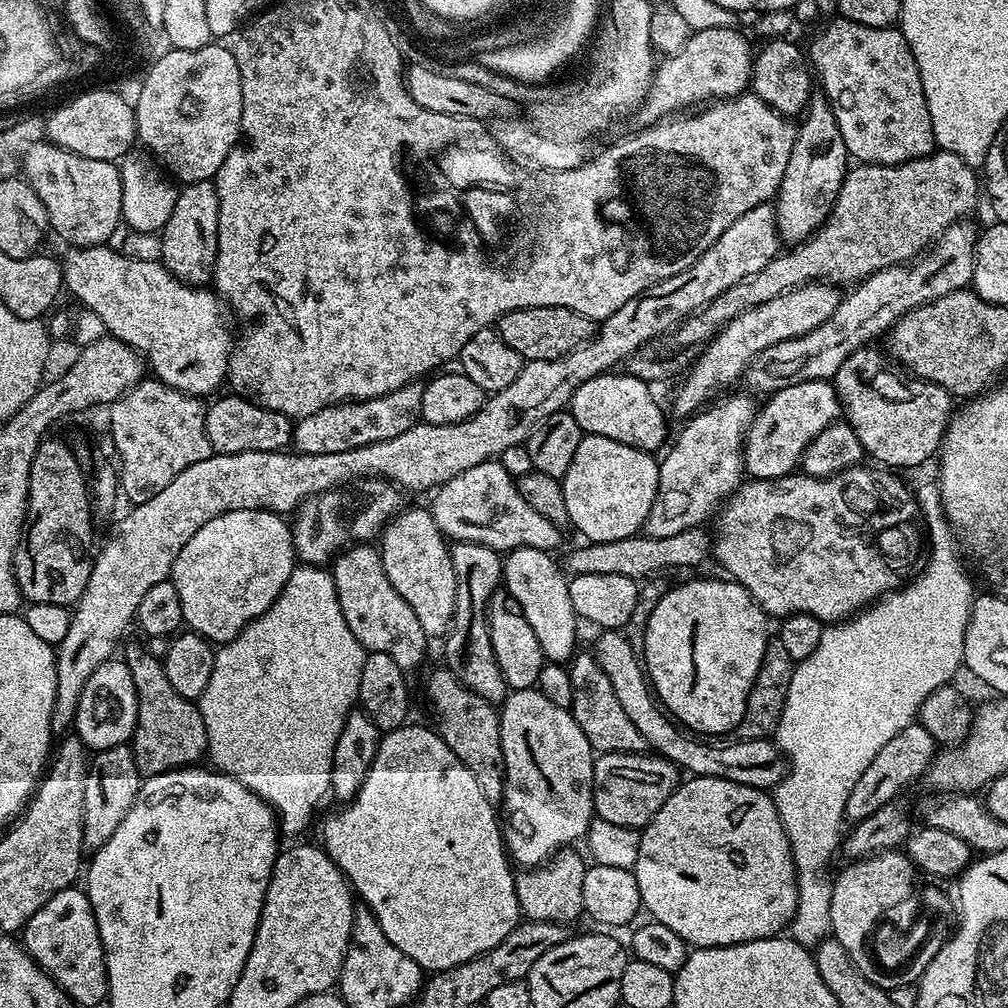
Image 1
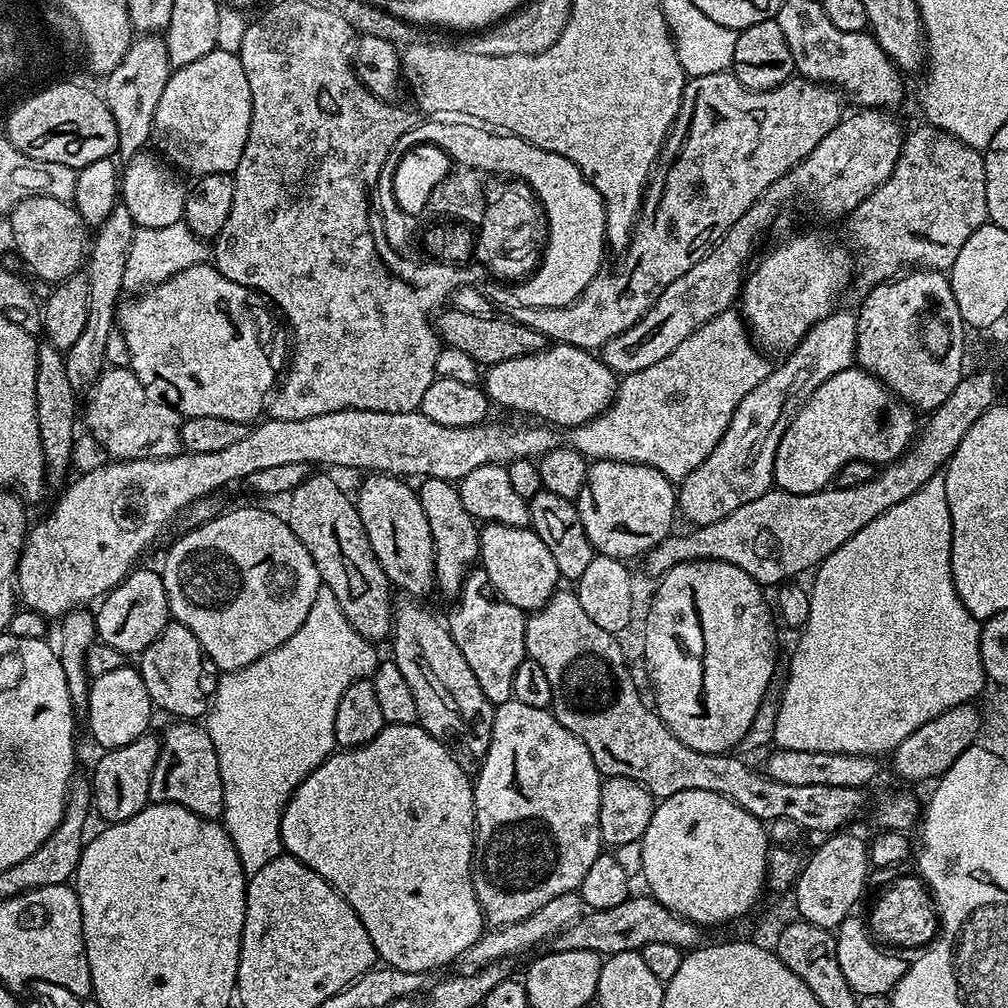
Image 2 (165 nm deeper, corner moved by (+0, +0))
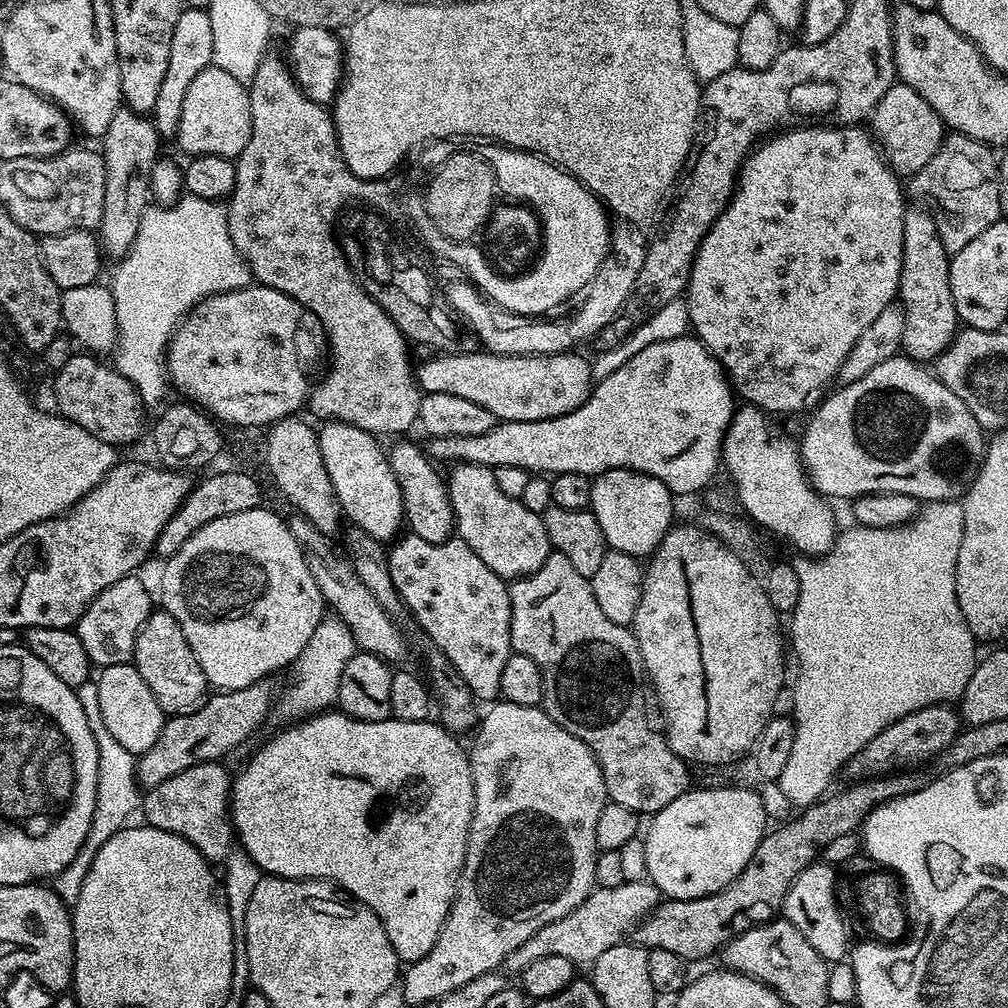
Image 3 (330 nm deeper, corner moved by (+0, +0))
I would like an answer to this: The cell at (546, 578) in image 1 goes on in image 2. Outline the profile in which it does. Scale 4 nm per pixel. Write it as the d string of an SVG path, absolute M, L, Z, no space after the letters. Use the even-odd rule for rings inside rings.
M485 523L480 530L479 563L503 600L531 614L546 604L558 590L562 577L550 550L531 527Z

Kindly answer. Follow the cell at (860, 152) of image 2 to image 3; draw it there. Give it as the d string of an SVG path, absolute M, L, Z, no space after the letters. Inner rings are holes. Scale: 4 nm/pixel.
M897 82L890 86L890 90L886 90L882 102L878 102L878 106L872 111L870 132L878 141L892 171L901 178L911 178L918 170L922 170L922 166L926 166L926 162L930 162L930 158L934 158L934 154L938 154L946 135L946 126L934 106L930 106L930 102L926 102L926 98L922 98L922 94L914 90L914 86Z

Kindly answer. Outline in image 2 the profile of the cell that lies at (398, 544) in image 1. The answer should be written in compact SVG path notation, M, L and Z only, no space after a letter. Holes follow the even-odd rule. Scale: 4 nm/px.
M387 474L365 475L364 485L360 488L360 497L355 497L354 503L358 514L362 518L362 526L366 530L366 538L370 538L370 546L386 574L389 585L393 589L401 588L404 594L412 598L424 598L428 591L433 591L436 583L434 570L434 542L430 525L426 523L426 513L422 511L417 489L411 483L405 482L401 477Z

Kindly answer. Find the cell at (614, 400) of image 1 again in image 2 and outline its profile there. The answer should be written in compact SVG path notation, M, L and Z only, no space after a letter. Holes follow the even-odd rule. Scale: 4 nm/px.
M553 343L541 352L491 365L483 373L482 387L493 405L501 404L512 412L529 412L540 419L537 421L571 430L601 416L612 405L618 376L589 349Z

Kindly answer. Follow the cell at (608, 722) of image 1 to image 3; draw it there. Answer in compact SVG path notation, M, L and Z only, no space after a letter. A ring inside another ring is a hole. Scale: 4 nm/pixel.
M553 550L531 576L511 581L508 593L512 607L510 638L513 653L538 662L544 683L544 711L562 726L562 730L586 742L600 764L609 801L637 814L655 814L662 806L670 806L674 798L689 791L694 784L688 773L689 761L674 754L667 739L661 733L659 736L648 721L648 712L644 709L646 673L636 634L631 627L610 622L610 618L602 614L594 598L591 579L578 574L566 554Z

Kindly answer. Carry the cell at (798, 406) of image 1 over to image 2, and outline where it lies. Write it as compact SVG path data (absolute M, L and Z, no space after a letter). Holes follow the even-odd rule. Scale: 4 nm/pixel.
M853 366L826 378L790 422L774 458L775 487L790 494L822 492L835 481L844 464L864 460L887 466L908 451L918 435L911 404L905 404L882 381Z

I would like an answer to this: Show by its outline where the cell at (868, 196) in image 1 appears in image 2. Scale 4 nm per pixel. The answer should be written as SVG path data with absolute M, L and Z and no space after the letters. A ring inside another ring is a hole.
M923 127L905 135L904 145L890 178L886 178L886 182L878 186L878 190L874 190L874 194L864 199L855 210L847 213L848 236L852 239L851 247L858 257L854 288L856 284L860 294L867 294L871 288L895 280L905 270L951 269L954 258L958 258L962 246L966 246L966 238L970 238L970 234L974 234L974 230L983 224L989 223L983 155L941 128Z

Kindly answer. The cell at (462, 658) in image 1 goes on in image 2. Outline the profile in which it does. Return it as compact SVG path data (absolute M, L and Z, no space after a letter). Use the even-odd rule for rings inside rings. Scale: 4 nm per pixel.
M421 479L418 484L418 495L422 502L422 511L426 513L426 523L430 525L432 531L435 587L438 592L440 588L442 595L455 598L459 596L470 569L479 561L481 525L470 514L470 510L462 506L460 489L451 480Z

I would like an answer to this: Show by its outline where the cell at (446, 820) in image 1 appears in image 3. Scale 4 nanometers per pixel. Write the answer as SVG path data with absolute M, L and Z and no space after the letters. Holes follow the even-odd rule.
M325 710L316 715L303 719L300 726L294 727L292 730L286 731L284 734L278 735L269 744L264 745L250 760L250 764L245 768L244 772L235 773L232 781L232 795L230 797L230 807L232 810L232 826L235 835L238 837L239 847L247 853L248 857L257 864L261 873L270 876L281 876L282 878L290 878L291 880L327 880L336 885L337 888L343 888L348 895L352 896L358 902L362 902L370 910L374 910L374 914L382 922L382 930L386 930L386 938L390 938L390 946L394 946L394 950L398 954L401 962L411 962L422 959L426 954L430 954L430 950L434 946L434 942L438 942L438 934L442 930L442 926L446 922L446 918L452 909L452 903L456 897L456 888L460 885L460 871L464 868L464 859L466 858L466 846L468 845L468 831L470 830L470 822L472 821L472 811L474 810L474 778L472 777L472 762L469 753L459 744L457 737L449 732L443 724L433 722L431 719L422 722L402 722L395 718L389 718L382 722L362 722L358 718L348 716L345 712L339 710Z

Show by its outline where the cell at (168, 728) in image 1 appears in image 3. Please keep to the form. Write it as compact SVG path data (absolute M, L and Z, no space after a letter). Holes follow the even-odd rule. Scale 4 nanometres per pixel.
M215 760L190 766L190 770L182 770L182 774L174 774L170 778L166 778L166 782L147 789L142 800L142 816L144 812L145 818L148 819L145 820L147 827L166 830L170 834L178 834L182 838L186 838L186 842L190 842L194 846L194 850L198 850L202 854L202 858L206 858L208 863L213 866L223 865L224 859L234 851L234 829L230 807L233 777L230 772L228 776L224 766L223 763Z

